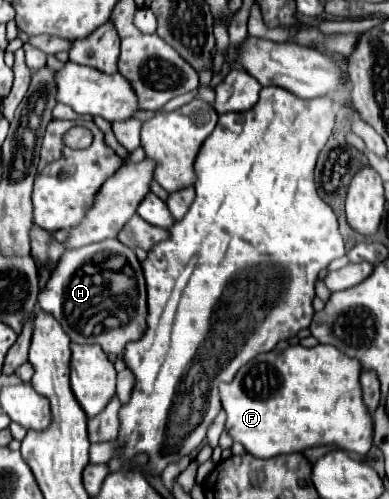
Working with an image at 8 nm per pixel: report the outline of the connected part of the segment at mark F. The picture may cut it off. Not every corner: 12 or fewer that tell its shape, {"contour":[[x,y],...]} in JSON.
{"contour":[[328,344],[258,354],[220,384],[256,458],[366,454],[358,360]]}

